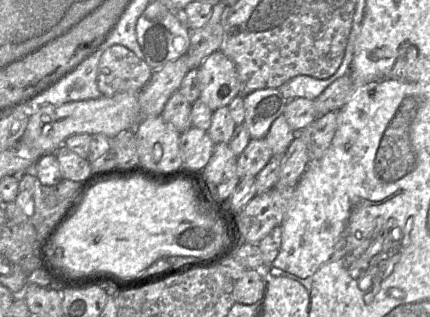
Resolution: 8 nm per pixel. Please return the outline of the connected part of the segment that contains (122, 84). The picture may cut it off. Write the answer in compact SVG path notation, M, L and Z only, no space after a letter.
M113 45L102 54L97 85L102 96L138 92L151 78L153 70L125 46Z

